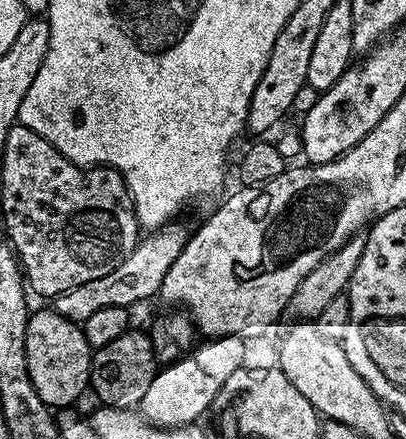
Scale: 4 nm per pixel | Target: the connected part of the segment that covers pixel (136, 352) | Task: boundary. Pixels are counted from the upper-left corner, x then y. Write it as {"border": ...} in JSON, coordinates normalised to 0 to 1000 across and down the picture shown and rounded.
{"border":[[[313,754],[296,763],[296,772],[276,772],[266,790],[239,797],[222,815],[219,884],[244,904],[254,925],[276,932],[330,932],[347,925],[355,891],[367,877],[394,834],[379,802],[367,765],[357,756],[330,759]]]}

